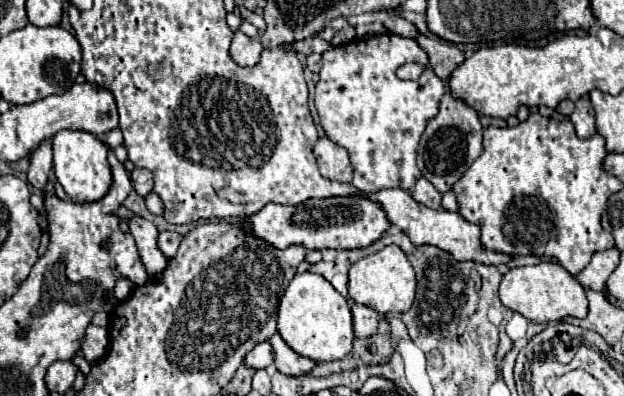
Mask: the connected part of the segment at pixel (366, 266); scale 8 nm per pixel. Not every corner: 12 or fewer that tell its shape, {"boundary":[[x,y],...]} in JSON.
{"boundary":[[397,245],[355,261],[349,295],[379,315],[407,313],[415,271]]}

